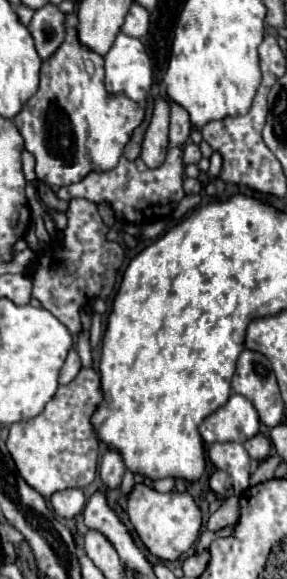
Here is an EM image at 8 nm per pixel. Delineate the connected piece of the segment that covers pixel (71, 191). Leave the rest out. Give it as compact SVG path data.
M172 103L172 113L170 113L170 137L168 137L168 153L166 159L160 167L150 169L144 165L144 161L138 157L134 161L128 161L126 157L120 157L120 163L116 169L106 171L106 173L90 173L84 177L80 183L74 183L70 187L60 187L56 191L58 199L74 199L74 197L84 197L94 203L108 203L120 223L152 223L158 219L168 217L176 209L176 205L184 197L182 181L184 181L184 163L182 163L182 145L188 143L190 139L190 117L188 113Z

